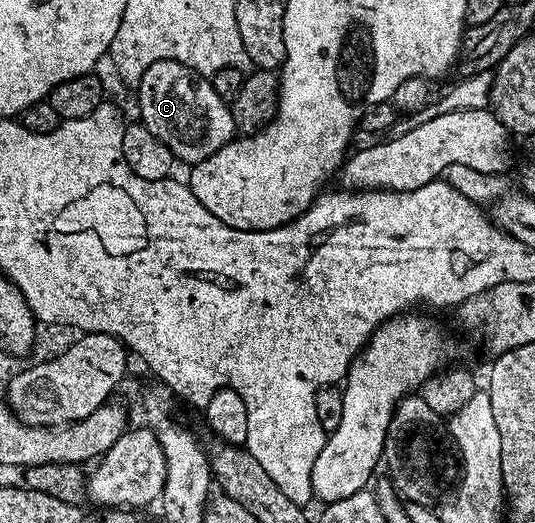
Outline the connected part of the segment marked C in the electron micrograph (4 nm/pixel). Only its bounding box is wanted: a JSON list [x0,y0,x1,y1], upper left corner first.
[135,60,235,164]

